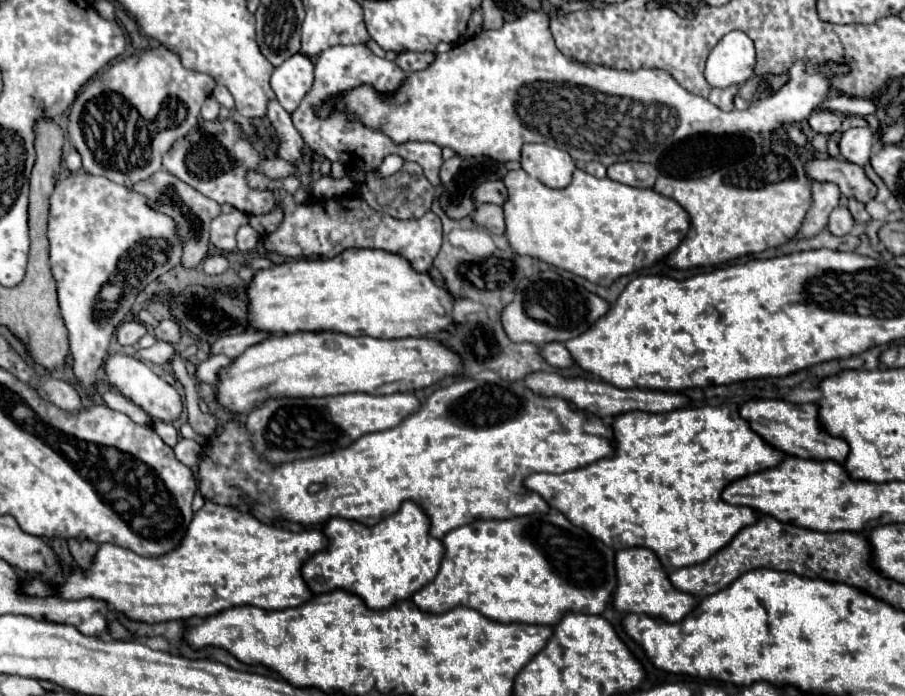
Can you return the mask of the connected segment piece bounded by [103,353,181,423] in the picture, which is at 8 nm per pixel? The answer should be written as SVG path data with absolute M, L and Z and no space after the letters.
M111 353L103 359L103 371L107 375L109 385L115 387L119 393L123 393L127 399L131 399L135 405L139 405L151 419L161 419L169 423L181 415L179 393L169 383L165 383L155 371L151 371L151 367L141 359L125 353Z

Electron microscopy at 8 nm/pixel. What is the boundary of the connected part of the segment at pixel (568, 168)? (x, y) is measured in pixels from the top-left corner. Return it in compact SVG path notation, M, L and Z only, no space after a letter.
M525 143L521 149L521 167L543 185L563 189L571 183L575 163L563 149L545 143Z

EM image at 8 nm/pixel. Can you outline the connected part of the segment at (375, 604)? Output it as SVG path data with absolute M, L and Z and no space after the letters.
M405 501L397 513L373 527L339 517L329 519L321 527L329 541L327 549L315 553L301 569L311 593L345 589L347 593L357 593L369 609L389 609L393 601L409 599L417 589L433 581L445 549L439 539L429 535L429 517L413 501Z

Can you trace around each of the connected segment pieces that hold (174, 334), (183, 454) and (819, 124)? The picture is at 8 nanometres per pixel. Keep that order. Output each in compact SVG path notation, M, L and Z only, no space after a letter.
M165 319L165 327L161 325L155 331L157 331L157 339L167 339L167 343L171 343L171 345L177 345L181 339L179 325L173 319Z
M179 439L179 443L173 447L175 457L187 465L187 467L195 467L199 463L199 453L201 453L201 445L193 439Z
M815 111L809 117L809 125L815 133L823 133L823 135L833 135L839 131L841 127L841 117L835 115L833 111Z

